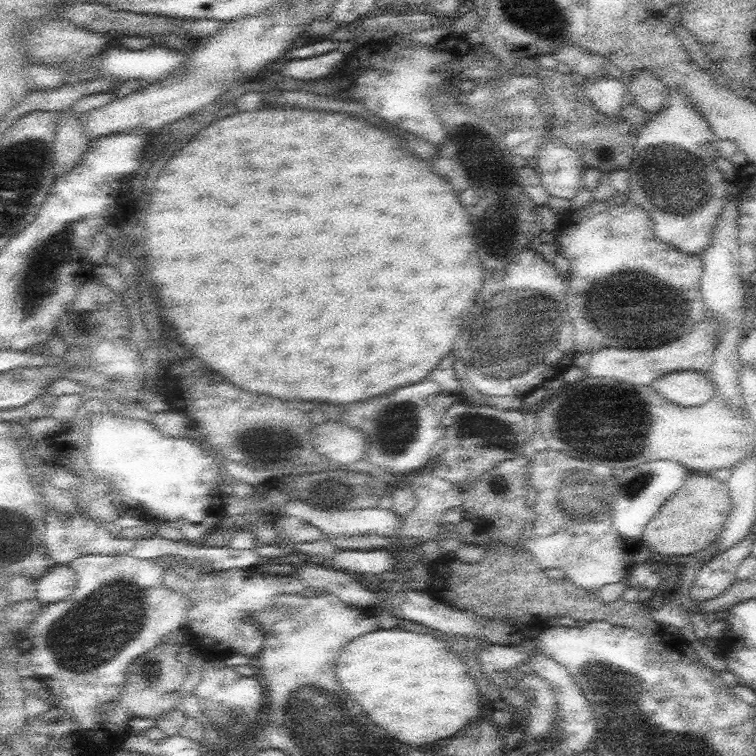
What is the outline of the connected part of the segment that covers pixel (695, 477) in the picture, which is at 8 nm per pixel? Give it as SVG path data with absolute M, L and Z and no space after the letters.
M692 472L685 479L684 485L664 504L658 516L648 522L642 540L664 556L668 556L668 552L670 556L688 556L700 552L717 541L723 532L724 523L730 517L731 509L732 500L726 481L720 482L708 473Z

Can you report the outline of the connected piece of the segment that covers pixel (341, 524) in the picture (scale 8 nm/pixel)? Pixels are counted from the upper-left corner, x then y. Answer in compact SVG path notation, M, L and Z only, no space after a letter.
M291 501L286 504L284 511L280 515L302 517L306 522L317 526L330 540L336 537L364 536L365 534L374 534L380 537L394 537L398 535L398 527L403 523L404 517L394 514L392 510L382 510L382 508L364 508L360 510L322 510L314 506L311 502Z

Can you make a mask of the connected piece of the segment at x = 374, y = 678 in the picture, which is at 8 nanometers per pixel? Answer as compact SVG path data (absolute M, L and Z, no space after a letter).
M401 628L392 629L378 629L374 632L367 632L365 635L359 636L357 639L348 643L344 650L340 653L336 660L336 678L339 685L342 686L344 692L348 692L360 706L362 706L362 712L366 716L372 718L372 722L376 726L382 726L392 738L400 740L402 744L410 744L410 746L424 746L424 744L432 744L432 742L438 742L438 740L447 739L457 734L458 731L464 730L466 726L469 726L473 721L477 721L483 710L483 699L479 692L479 686L474 677L468 674L468 665L464 664L451 648L448 648L448 644L440 638L434 638L432 634L416 634L416 632L406 632Z

